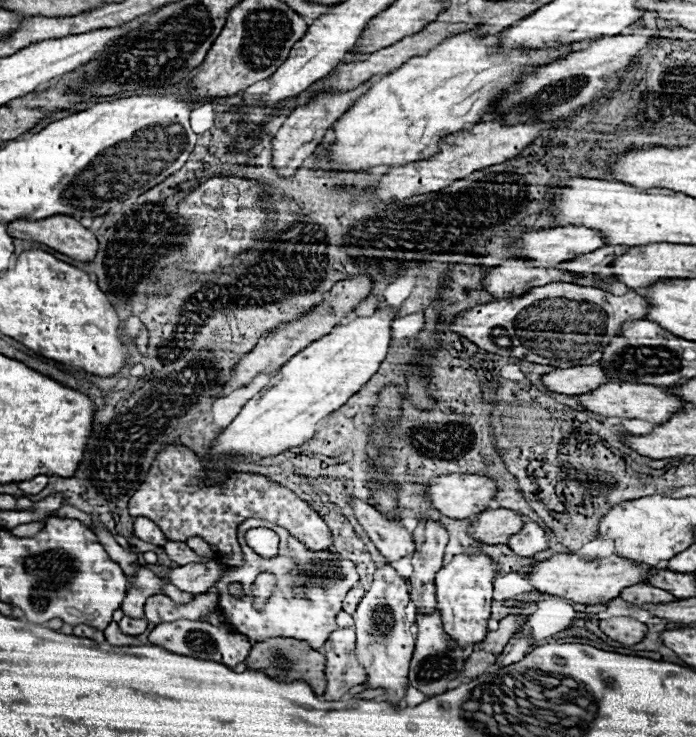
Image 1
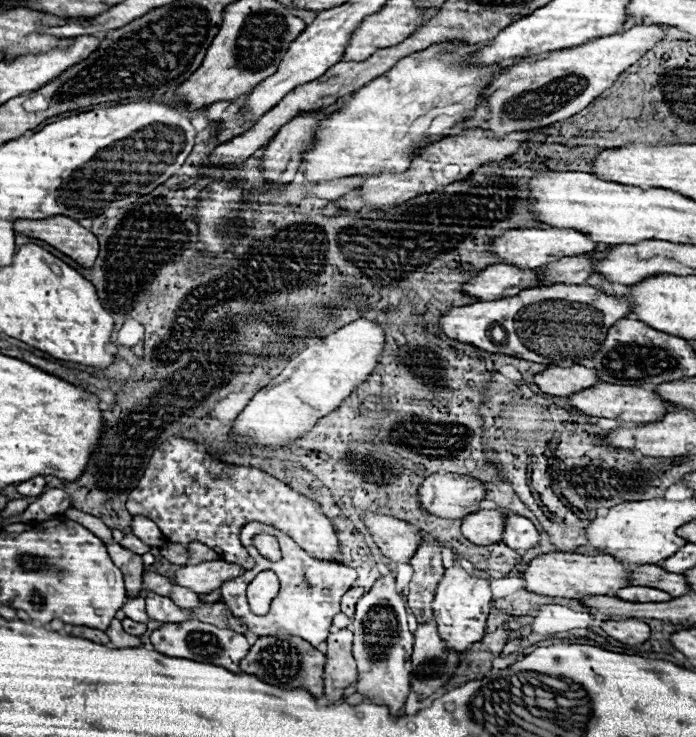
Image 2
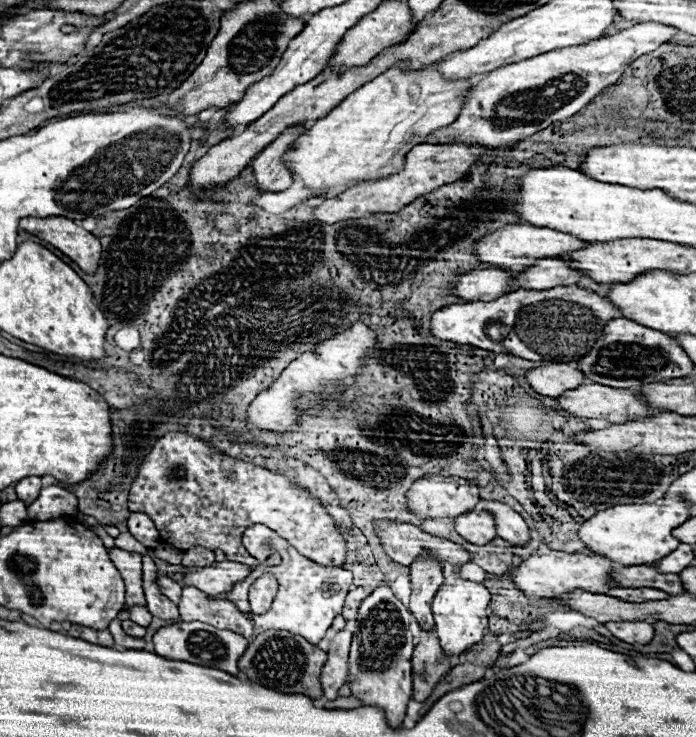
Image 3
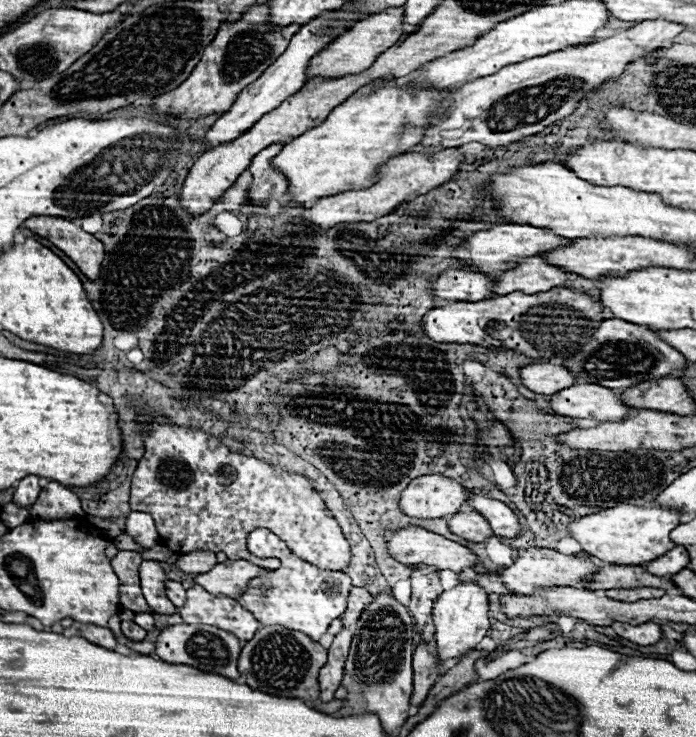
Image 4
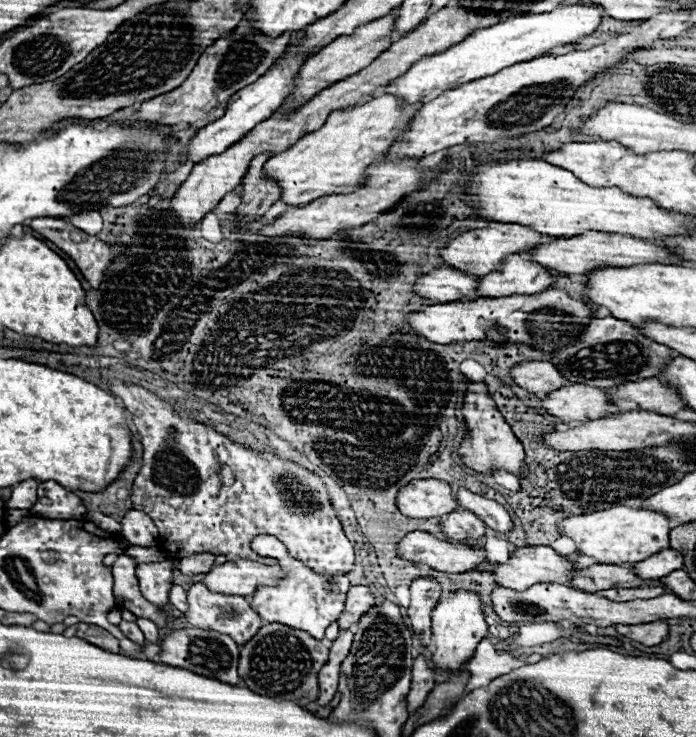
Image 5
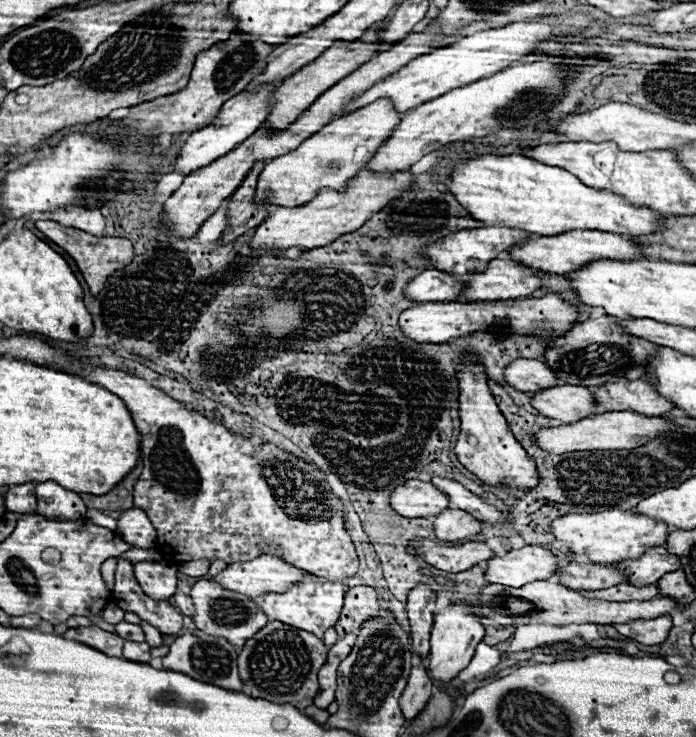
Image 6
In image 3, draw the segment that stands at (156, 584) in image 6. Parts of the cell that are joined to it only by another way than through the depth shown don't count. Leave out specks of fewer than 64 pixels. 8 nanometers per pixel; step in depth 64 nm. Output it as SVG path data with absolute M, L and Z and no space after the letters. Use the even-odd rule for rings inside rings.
M144 554L144 592L146 592L146 606L150 610L152 616L162 618L162 620L180 620L180 612L178 606L168 600L164 594L160 594L158 586L156 586L156 564L152 562L152 558L148 554Z

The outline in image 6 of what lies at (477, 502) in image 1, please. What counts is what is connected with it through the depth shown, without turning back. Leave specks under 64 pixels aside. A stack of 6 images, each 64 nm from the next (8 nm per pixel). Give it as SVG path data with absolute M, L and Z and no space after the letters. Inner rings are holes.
M408 480L392 492L390 504L404 518L426 518L448 510L448 496L432 482Z

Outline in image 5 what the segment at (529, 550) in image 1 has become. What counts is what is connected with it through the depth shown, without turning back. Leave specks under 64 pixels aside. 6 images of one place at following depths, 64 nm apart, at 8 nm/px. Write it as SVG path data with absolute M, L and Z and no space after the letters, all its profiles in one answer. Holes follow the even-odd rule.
M454 486L456 494L458 494L458 502L464 510L470 510L474 512L488 528L496 530L496 532L502 532L502 534L508 534L514 524L512 524L512 516L508 514L508 510L498 504L496 500L490 500L490 498L484 498L480 494L474 494L466 488L458 488Z

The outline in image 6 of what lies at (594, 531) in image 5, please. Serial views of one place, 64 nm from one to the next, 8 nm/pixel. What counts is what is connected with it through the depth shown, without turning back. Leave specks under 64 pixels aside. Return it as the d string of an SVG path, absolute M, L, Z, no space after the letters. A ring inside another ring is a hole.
M604 510L594 514L566 514L552 522L552 532L566 542L574 554L584 554L596 564L618 564L622 560L636 560L648 548L664 546L668 526L656 518L634 514L630 510Z

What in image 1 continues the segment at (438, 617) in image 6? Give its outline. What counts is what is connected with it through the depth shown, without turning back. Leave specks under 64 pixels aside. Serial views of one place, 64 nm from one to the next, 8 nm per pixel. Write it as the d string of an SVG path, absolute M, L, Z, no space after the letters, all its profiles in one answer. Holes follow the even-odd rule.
M462 552L452 556L448 564L436 574L436 608L442 614L444 630L450 634L460 646L476 644L478 640L486 638L486 620L490 618L490 604L492 604L492 580L498 572L496 562L484 552Z

